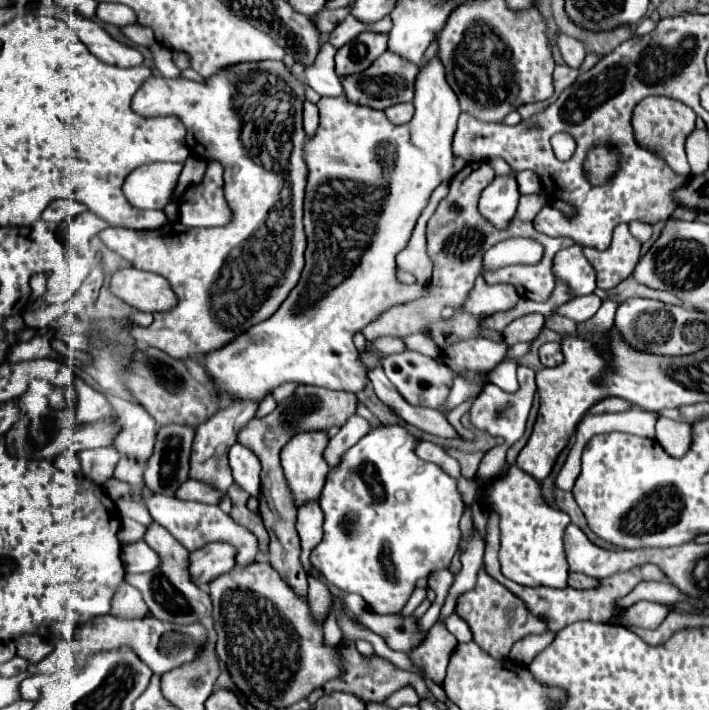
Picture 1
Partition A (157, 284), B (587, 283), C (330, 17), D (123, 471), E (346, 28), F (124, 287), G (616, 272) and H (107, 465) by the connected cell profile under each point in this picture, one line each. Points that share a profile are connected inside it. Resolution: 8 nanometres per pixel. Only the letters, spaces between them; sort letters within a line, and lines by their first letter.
A F
B
C
D
E
G
H

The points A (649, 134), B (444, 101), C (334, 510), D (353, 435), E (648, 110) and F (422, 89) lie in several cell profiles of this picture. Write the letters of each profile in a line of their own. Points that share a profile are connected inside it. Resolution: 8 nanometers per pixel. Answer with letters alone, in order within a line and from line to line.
A E
B F
C
D

